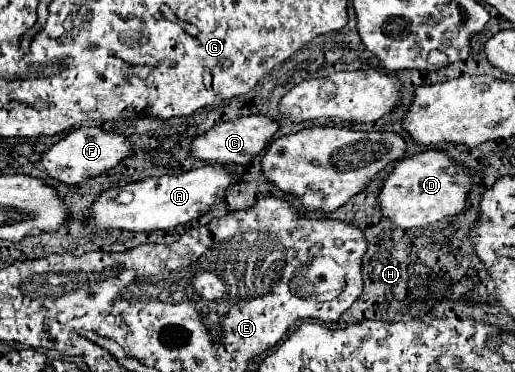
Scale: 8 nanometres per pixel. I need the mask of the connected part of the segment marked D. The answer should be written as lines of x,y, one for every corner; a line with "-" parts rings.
427,150
413,154
405,160
399,160
387,180
383,182
377,204
383,218
391,220
395,226
401,228
417,228
417,226
429,226
445,216
453,216
463,212
467,192
471,190
473,178
469,170
457,166
453,160
449,160
439,150

